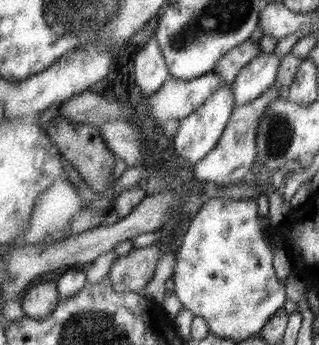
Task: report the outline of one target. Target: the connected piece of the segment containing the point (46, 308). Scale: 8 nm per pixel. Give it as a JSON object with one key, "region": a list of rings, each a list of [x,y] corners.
{"region":[[[56,276],[43,277],[28,288],[22,302],[25,316],[30,318],[46,318],[60,300],[57,291]]]}

